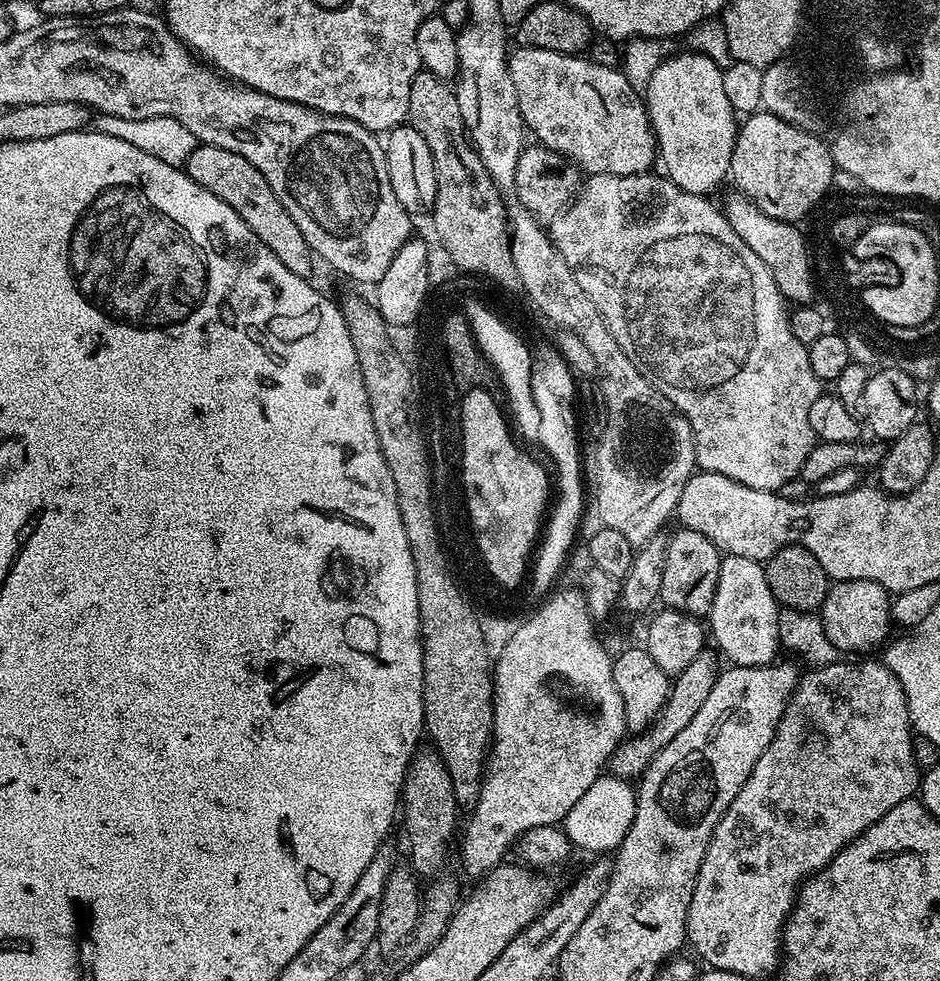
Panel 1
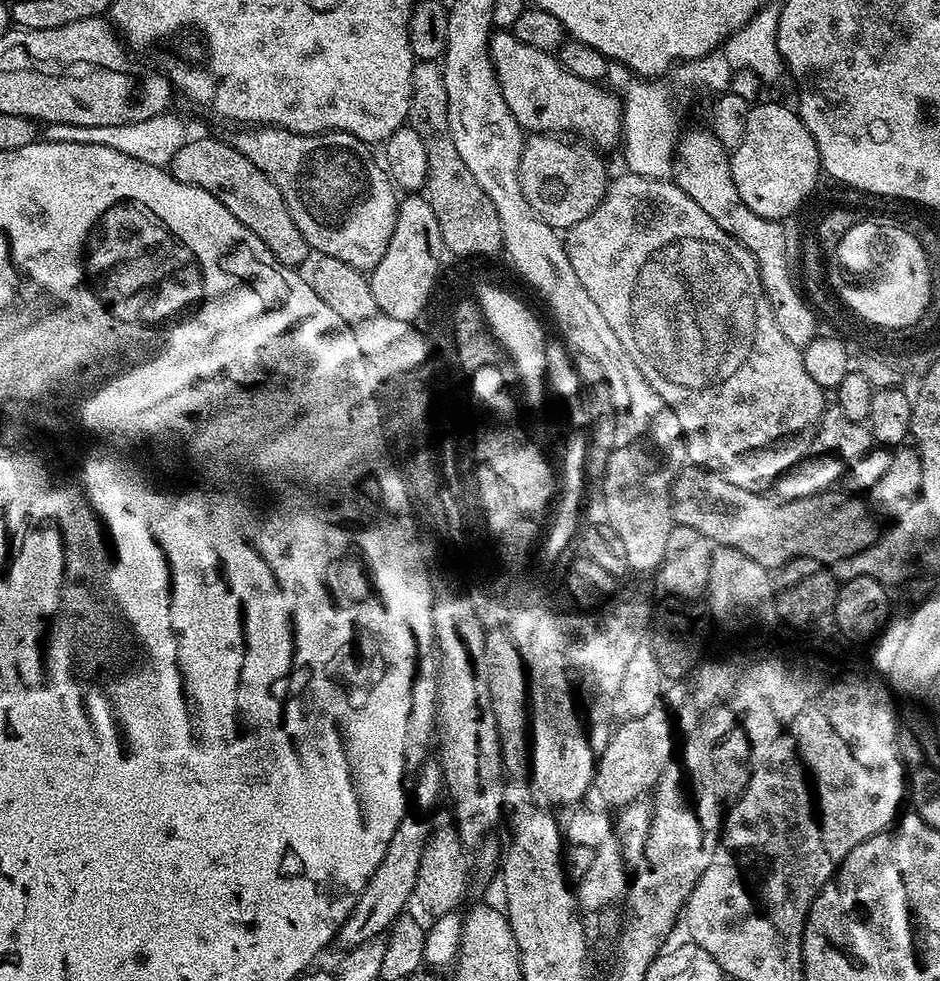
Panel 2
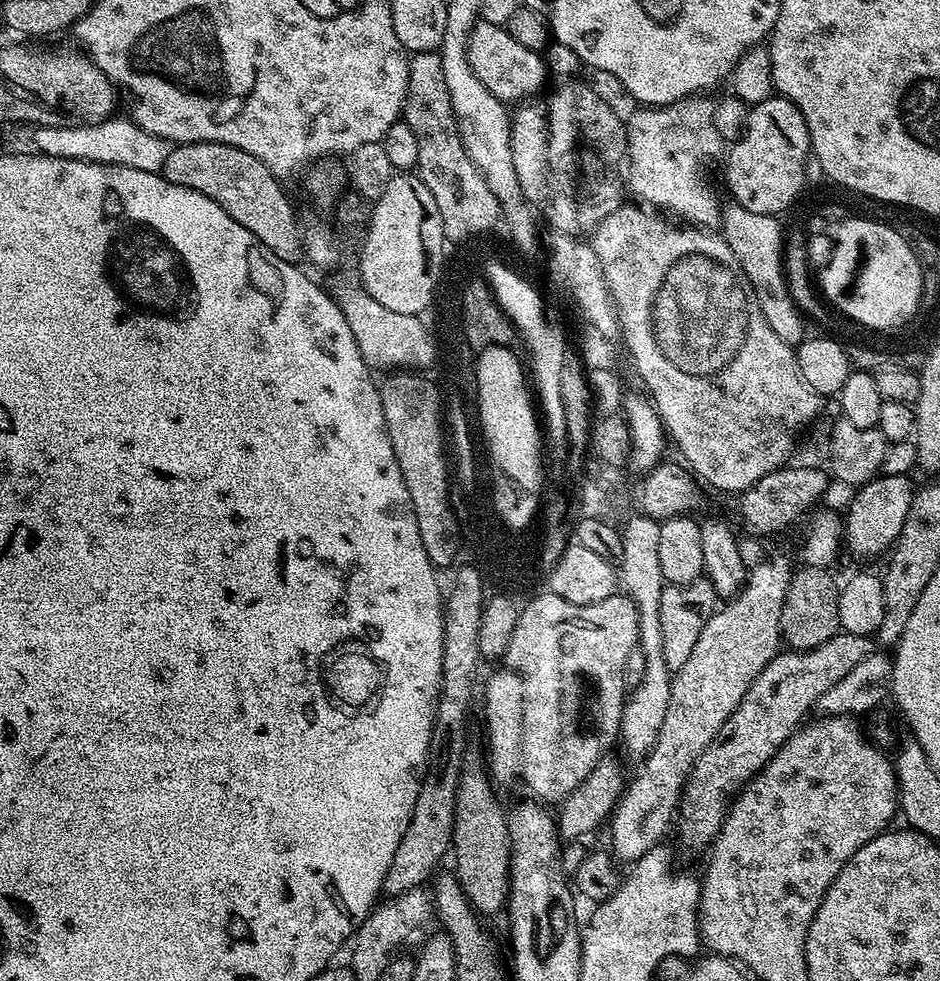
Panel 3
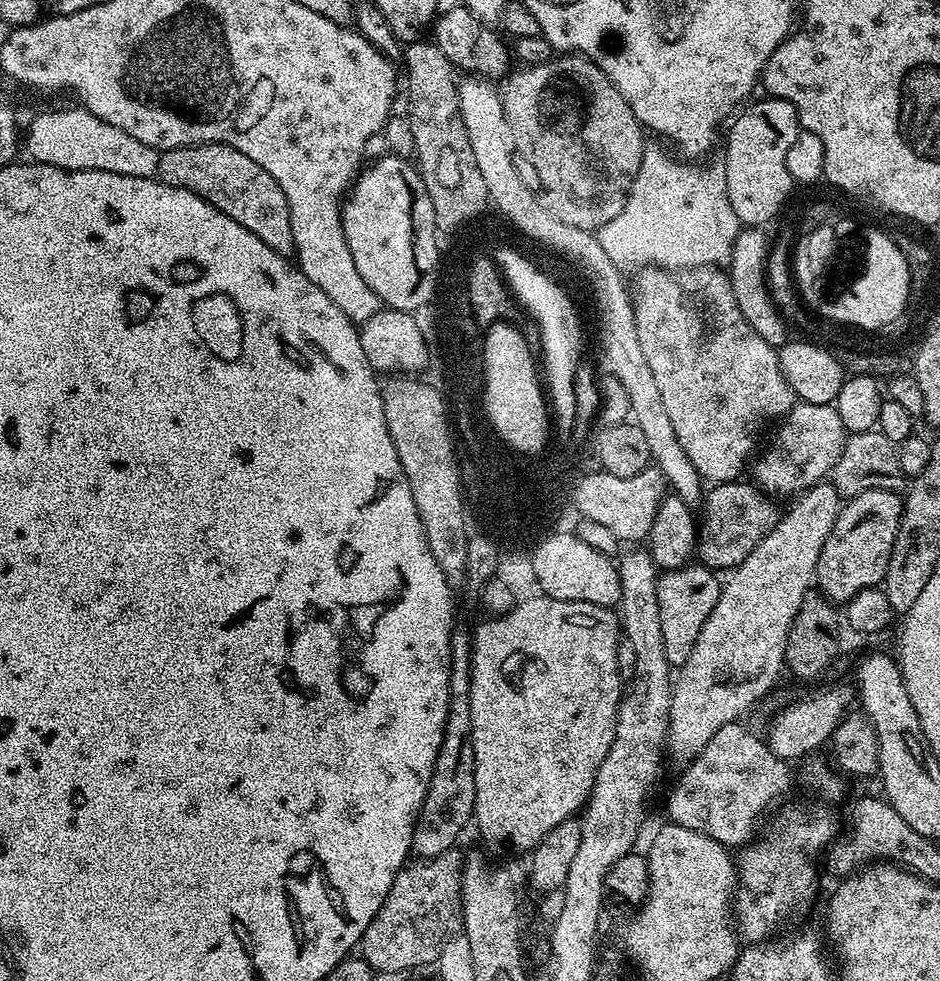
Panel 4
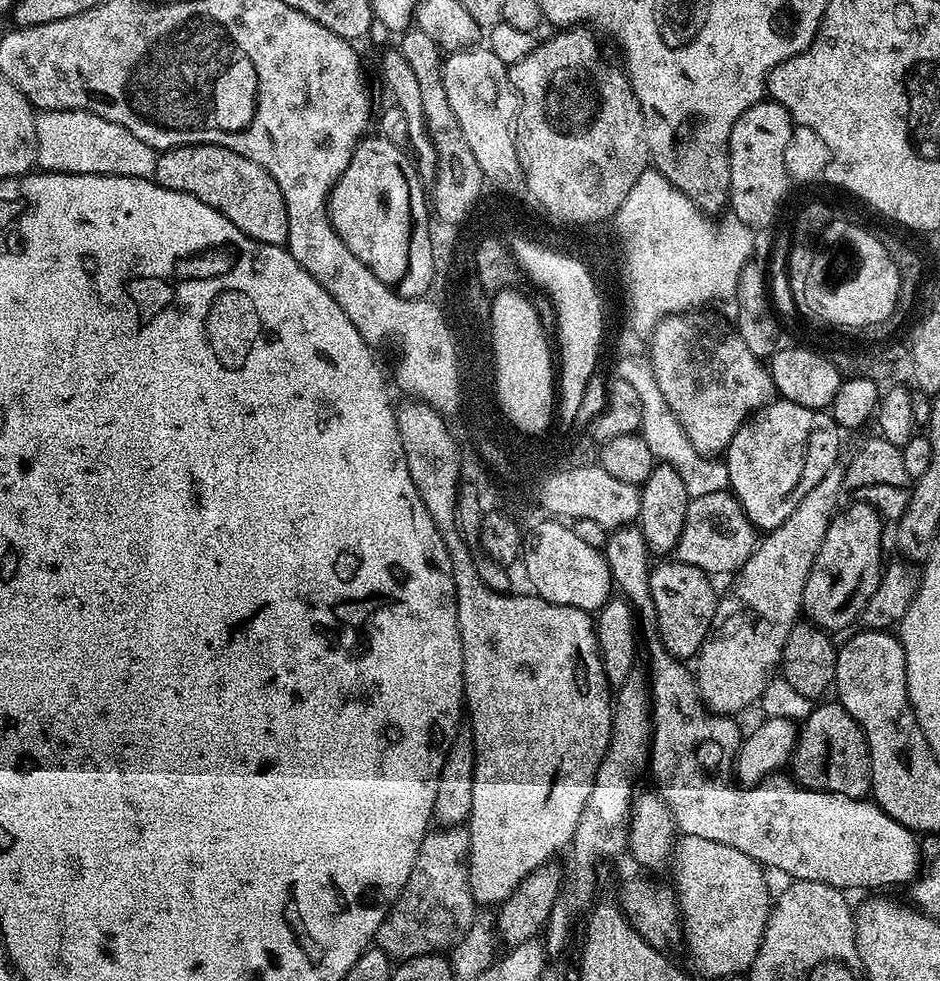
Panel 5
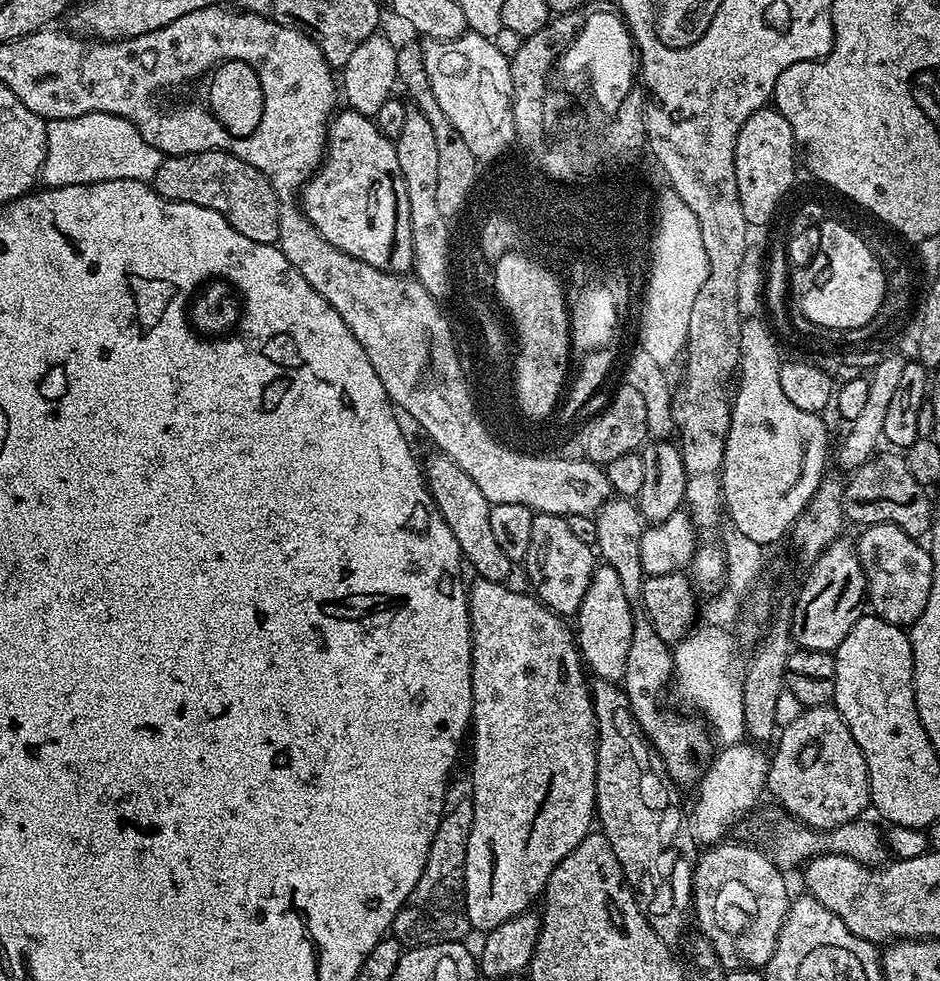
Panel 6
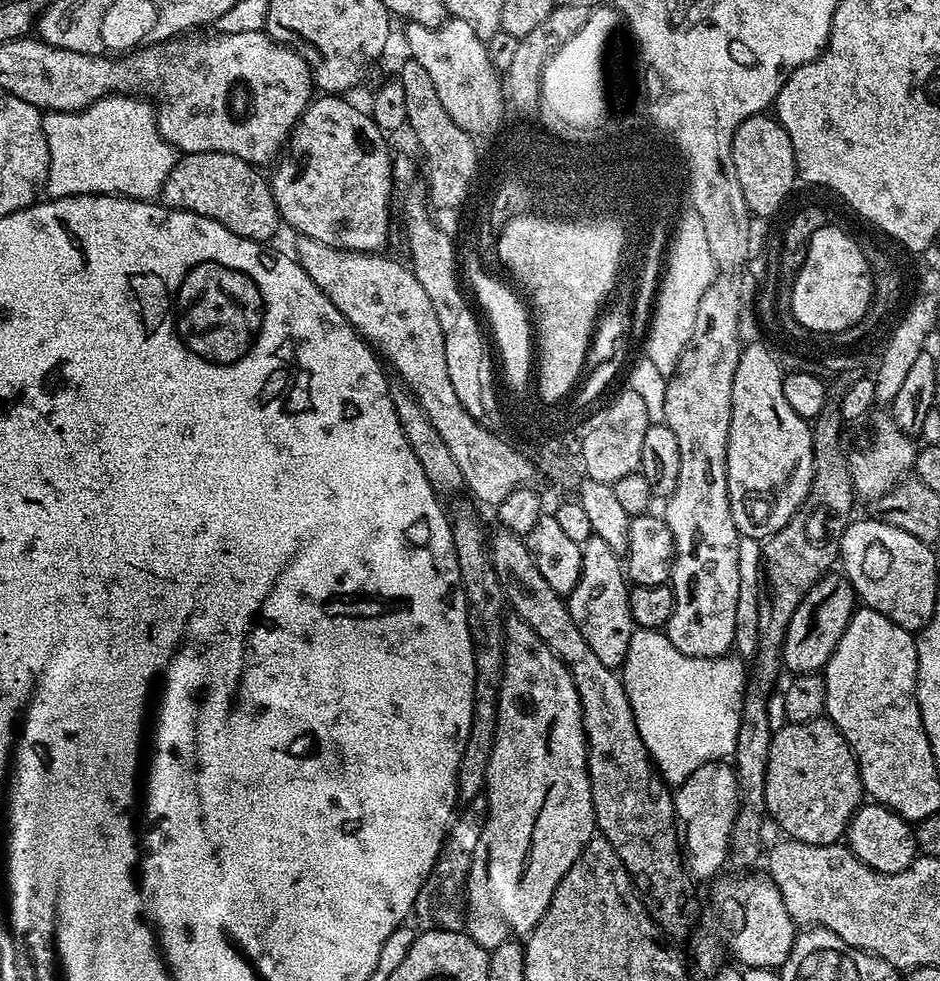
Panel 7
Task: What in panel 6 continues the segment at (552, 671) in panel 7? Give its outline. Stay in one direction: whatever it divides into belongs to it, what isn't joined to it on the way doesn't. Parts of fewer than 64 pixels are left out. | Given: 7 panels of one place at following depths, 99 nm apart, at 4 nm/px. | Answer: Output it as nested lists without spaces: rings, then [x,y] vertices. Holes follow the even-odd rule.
[[[479,578],[473,579],[473,584],[467,589],[468,593],[468,621],[472,627],[472,723],[470,725],[470,744],[472,740],[472,793],[470,799],[474,806],[474,826],[470,830],[470,838],[466,842],[466,862],[464,863],[464,901],[466,902],[466,914],[468,915],[468,923],[473,929],[476,928],[480,934],[486,934],[490,930],[494,930],[494,926],[502,926],[502,922],[512,920],[515,916],[520,916],[523,912],[529,911],[533,907],[532,903],[541,899],[546,882],[550,878],[550,874],[554,870],[554,866],[558,866],[558,862],[562,862],[562,858],[566,858],[566,854],[570,854],[570,850],[574,850],[574,846],[578,846],[578,842],[582,842],[582,838],[586,838],[588,833],[593,831],[594,817],[596,816],[596,719],[594,718],[594,710],[592,709],[592,694],[590,691],[589,681],[584,681],[586,677],[586,665],[580,658],[580,649],[576,646],[576,637],[573,629],[568,628],[563,619],[557,613],[551,612],[549,608],[544,607],[535,595],[527,596],[524,592],[508,592],[509,585],[507,583],[496,583],[494,581],[486,581]]]

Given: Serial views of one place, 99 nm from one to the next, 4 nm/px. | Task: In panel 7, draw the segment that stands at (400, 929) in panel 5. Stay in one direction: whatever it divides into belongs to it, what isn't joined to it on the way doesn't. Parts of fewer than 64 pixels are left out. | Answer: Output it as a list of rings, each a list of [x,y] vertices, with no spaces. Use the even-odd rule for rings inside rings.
[[[481,794],[463,805],[462,811],[453,819],[448,830],[448,838],[444,841],[444,849],[432,867],[432,874],[426,878],[422,890],[418,890],[414,920],[421,924],[421,929],[459,932],[465,927],[468,867],[472,864],[474,846],[478,846],[478,838],[484,829],[484,818],[487,815],[488,798],[487,795]]]

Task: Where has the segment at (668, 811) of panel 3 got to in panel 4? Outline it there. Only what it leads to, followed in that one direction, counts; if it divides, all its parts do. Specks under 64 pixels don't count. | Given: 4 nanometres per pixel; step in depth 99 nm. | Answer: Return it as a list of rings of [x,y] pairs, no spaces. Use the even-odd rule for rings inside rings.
[[[821,482],[797,495],[791,501],[792,509],[781,515],[779,522],[754,546],[754,550],[741,564],[727,573],[723,581],[718,606],[710,610],[690,658],[678,670],[672,686],[672,701],[668,715],[668,742],[666,752],[669,757],[687,762],[696,755],[722,730],[722,726],[737,723],[743,712],[748,712],[772,687],[785,671],[784,655],[790,626],[802,606],[804,597],[809,595],[816,579],[816,567],[822,546],[830,538],[830,530],[838,518],[842,507],[840,492],[830,482]]]

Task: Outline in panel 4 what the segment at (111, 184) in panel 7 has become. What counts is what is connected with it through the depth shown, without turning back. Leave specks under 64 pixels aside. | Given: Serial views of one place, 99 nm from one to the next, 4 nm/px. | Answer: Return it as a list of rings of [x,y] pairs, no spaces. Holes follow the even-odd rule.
[[[83,106],[75,107],[60,108],[57,112],[40,112],[33,118],[28,130],[36,136],[30,142],[40,146],[41,163],[69,168],[71,172],[102,170],[127,176],[156,176],[160,161],[157,149],[146,146],[146,142],[138,142],[138,138],[130,138],[126,130],[118,130],[118,126],[110,126],[110,122],[102,122],[102,118],[90,114]]]

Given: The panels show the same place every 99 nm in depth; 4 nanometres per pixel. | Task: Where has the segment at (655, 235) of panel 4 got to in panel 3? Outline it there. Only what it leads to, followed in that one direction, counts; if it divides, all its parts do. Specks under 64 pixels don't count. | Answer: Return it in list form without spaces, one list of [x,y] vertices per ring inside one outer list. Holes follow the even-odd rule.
[[[697,94],[694,96],[687,96],[685,100],[679,100],[673,104],[661,104],[659,106],[640,106],[635,110],[636,113],[632,117],[627,117],[626,120],[626,138],[628,139],[628,154],[626,157],[626,188],[629,193],[632,192],[637,201],[643,202],[645,205],[651,206],[653,209],[659,210],[664,214],[671,214],[677,221],[683,222],[688,226],[699,226],[705,230],[712,230],[719,225],[720,209],[722,207],[722,200],[716,197],[716,192],[710,185],[704,181],[704,163],[707,162],[711,156],[716,156],[725,151],[726,141],[720,136],[718,128],[715,125],[715,108],[717,101],[708,94]]]

